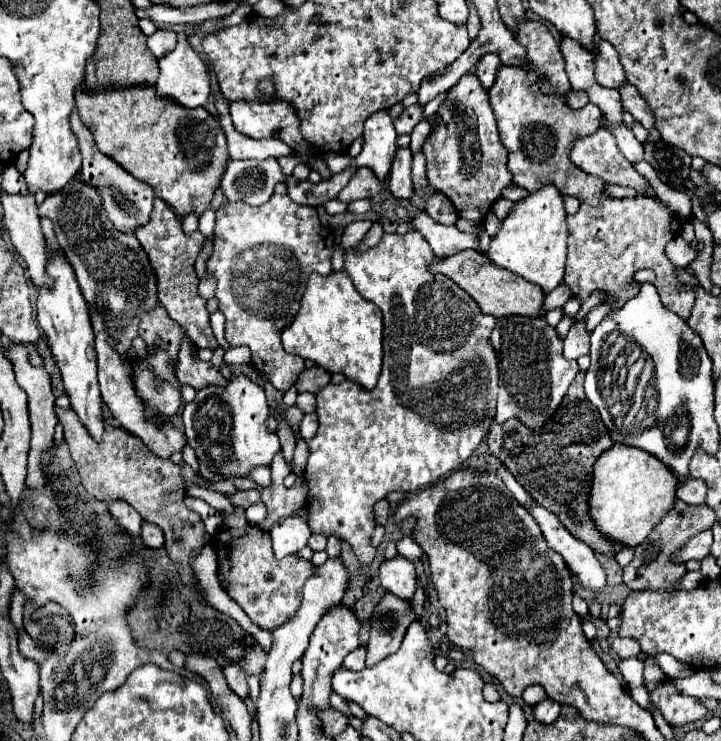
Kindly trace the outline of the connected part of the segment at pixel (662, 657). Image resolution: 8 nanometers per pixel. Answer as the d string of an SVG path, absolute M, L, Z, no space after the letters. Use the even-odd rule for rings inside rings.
M660 653L655 657L659 667L661 667L667 677L671 677L671 679L688 677L692 675L695 670L693 666L677 661L673 656L666 653Z

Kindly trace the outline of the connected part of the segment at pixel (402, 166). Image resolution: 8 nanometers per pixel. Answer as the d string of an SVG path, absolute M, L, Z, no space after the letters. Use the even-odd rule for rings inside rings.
M409 147L397 149L391 175L389 175L389 191L397 199L409 199L413 195L413 185L411 185L411 151Z

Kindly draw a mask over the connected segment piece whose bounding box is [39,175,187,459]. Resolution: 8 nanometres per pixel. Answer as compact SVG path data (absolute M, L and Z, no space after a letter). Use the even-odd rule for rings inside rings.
M75 175L65 189L47 195L47 199L39 205L39 215L53 221L55 237L67 261L73 265L81 293L87 301L95 331L99 389L103 401L125 431L149 445L157 457L167 459L173 451L181 451L187 439L171 421L145 417L147 403L139 397L133 385L135 363L131 359L131 345L139 335L141 317L159 305L157 277L147 253L131 231L119 231L109 221L99 191L87 185L79 175Z

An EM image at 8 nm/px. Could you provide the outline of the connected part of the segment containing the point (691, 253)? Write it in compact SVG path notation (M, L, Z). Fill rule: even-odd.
M675 237L671 243L667 243L665 247L665 255L669 257L669 261L677 267L687 267L695 257L697 251L691 249L690 242L683 241L681 237Z

